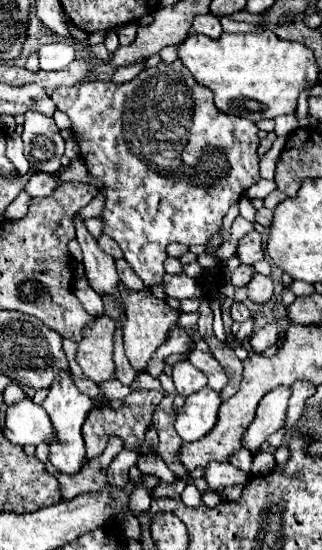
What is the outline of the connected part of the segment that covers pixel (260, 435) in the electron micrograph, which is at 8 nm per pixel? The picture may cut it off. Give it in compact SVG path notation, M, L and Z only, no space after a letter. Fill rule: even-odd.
M276 388L262 398L256 410L256 418L252 420L250 428L244 432L244 440L240 440L242 448L254 452L262 444L266 444L270 434L274 434L278 428L284 428L284 416L290 394L292 388Z

